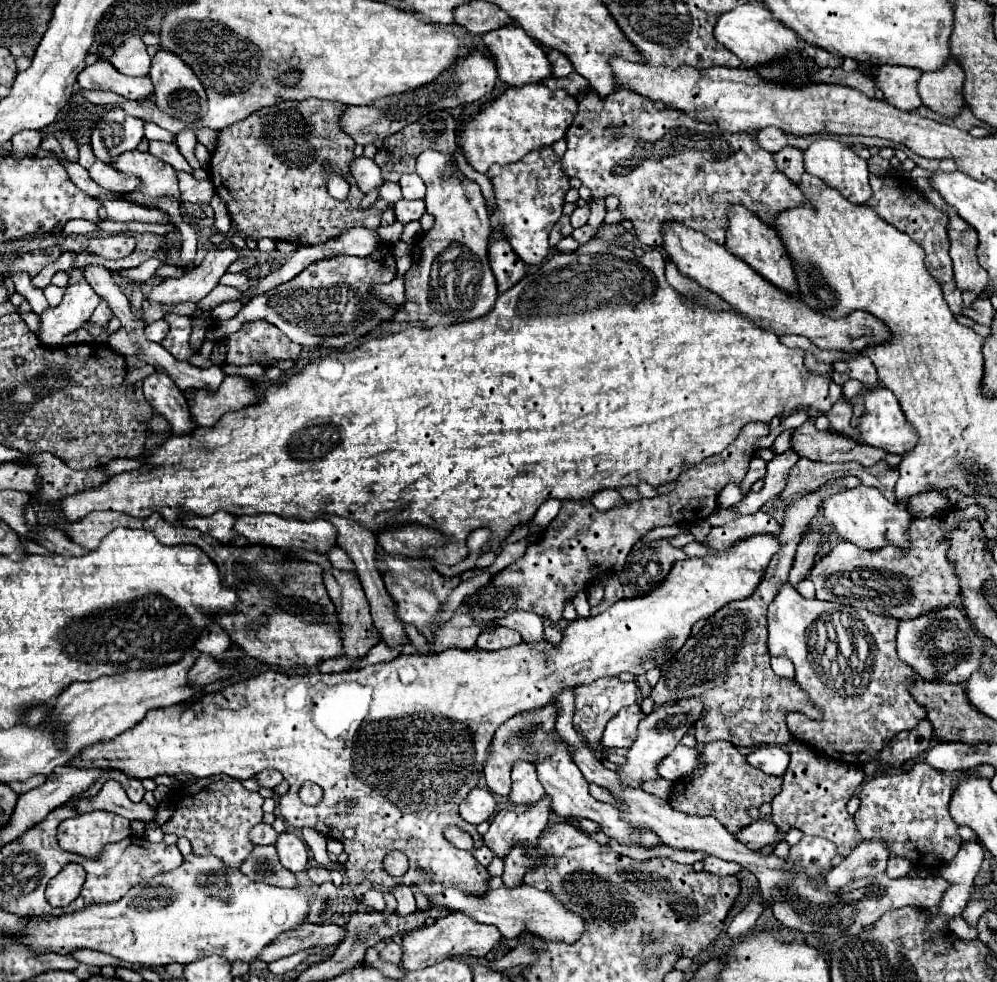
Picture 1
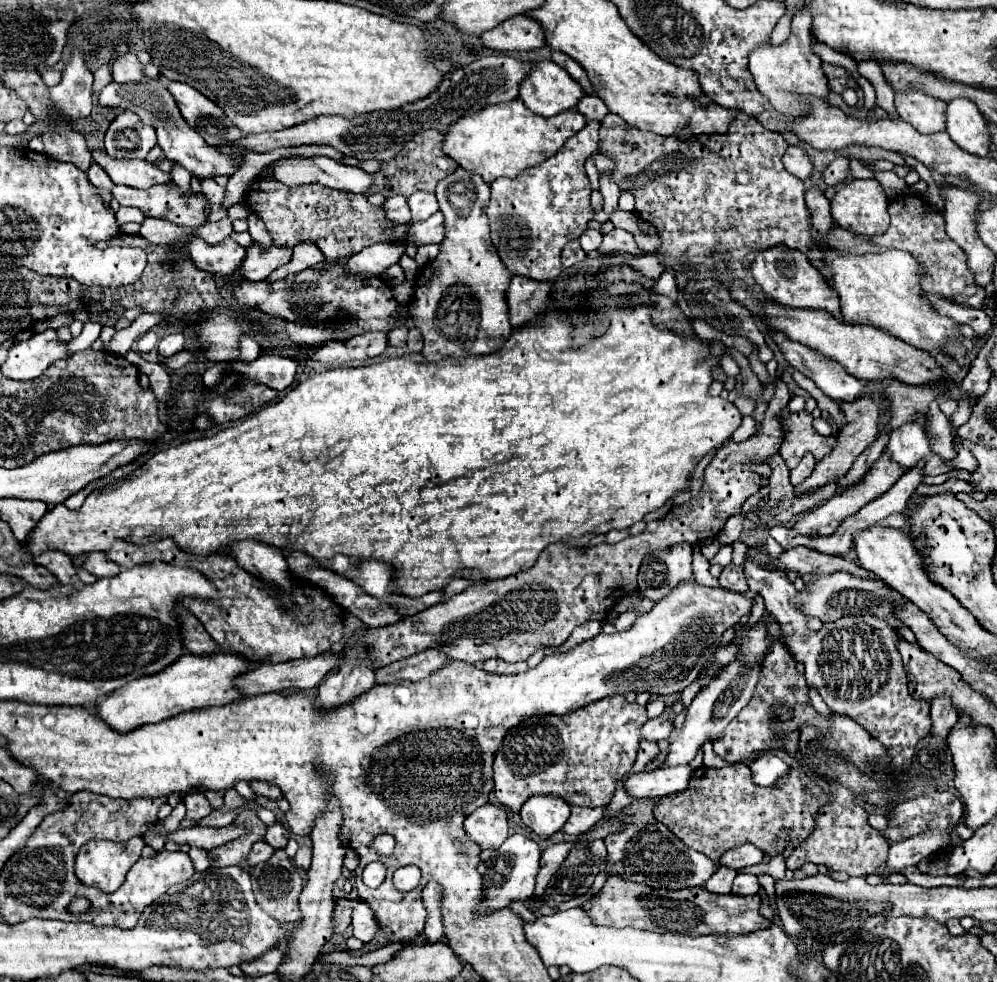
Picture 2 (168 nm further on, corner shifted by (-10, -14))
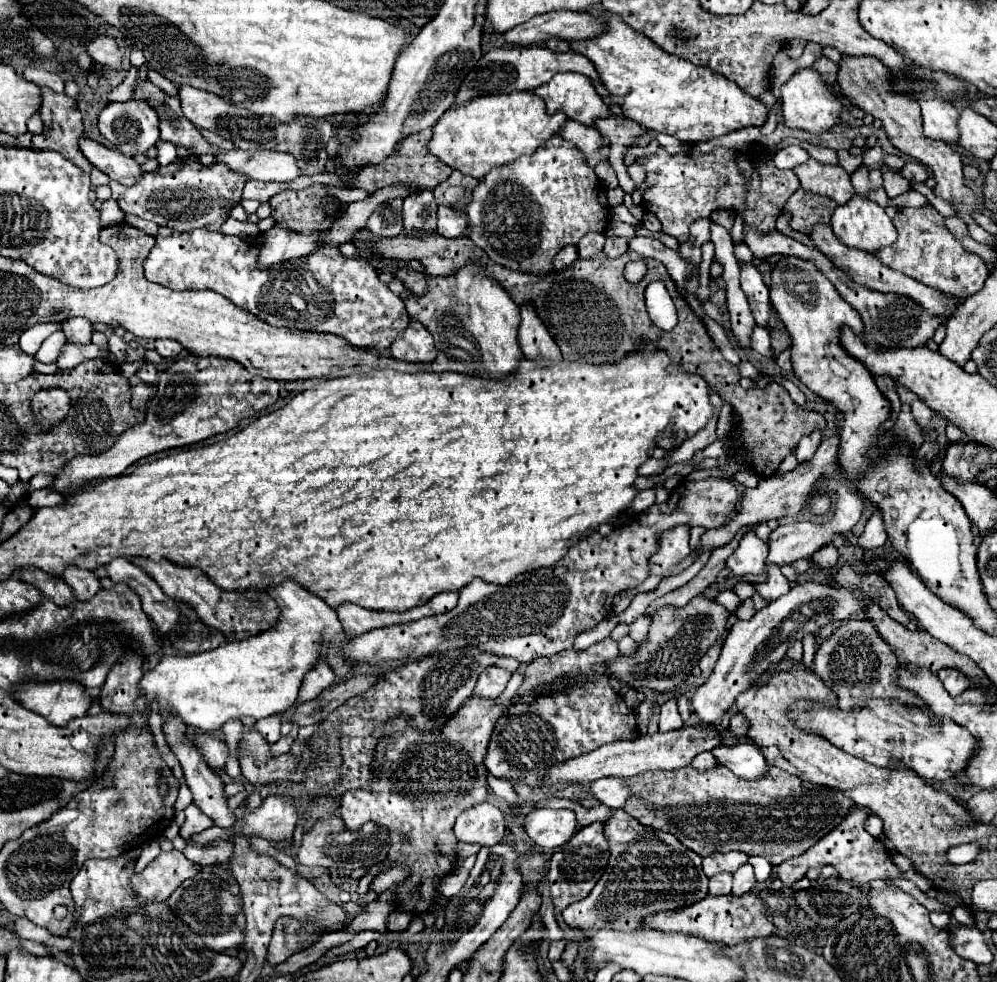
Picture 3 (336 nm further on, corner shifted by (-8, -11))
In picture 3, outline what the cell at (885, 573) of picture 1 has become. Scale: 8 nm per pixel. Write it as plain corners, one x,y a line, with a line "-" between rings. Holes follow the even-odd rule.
799,583
787,595
757,611
749,621
739,619
727,635
713,673
693,693
691,707
695,715
707,725
719,725
723,713
735,705
735,697
749,689
749,685
753,685
753,681
763,675
769,665
785,659
787,647
795,639
803,639
803,635
815,633
827,623
847,621
849,617
865,619
865,601
855,597
849,589
831,583

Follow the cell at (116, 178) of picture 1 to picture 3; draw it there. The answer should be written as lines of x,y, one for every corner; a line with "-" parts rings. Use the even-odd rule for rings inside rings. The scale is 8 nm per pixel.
191,153
191,157
187,161
179,159
171,165
157,167
151,173
143,173
143,177
141,177
141,181
137,181
137,185
125,187
121,183
111,181
109,187
113,191
113,199
119,203
123,213
133,213
141,219
149,219
149,221
157,223
159,227
169,227
175,231
193,231
199,227
205,227
209,231
219,231
221,225
229,219
231,209
243,199
243,187
247,181
249,181
249,177
245,177
241,173
233,173
233,169
229,169
227,165
221,165
219,161
205,167
205,165
201,165
199,157
193,157
193,153

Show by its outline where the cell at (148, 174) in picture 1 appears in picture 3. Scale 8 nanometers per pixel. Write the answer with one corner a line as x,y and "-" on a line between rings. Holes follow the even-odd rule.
81,137
79,139
79,149
89,159
89,163
93,167
107,173
113,181
117,181
121,185
135,185
143,175
143,171
137,165
135,159
125,157
121,151
105,147
105,145
101,145
93,139

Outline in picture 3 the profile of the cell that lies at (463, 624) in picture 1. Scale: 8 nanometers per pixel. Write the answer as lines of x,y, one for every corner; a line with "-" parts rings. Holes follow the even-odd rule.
355,675
355,677
349,677
349,679
341,681
335,687
329,687
323,693
319,693
315,699
297,705
295,713
289,717
289,721
299,725
299,727
323,721
341,703
355,697
357,693
367,691
377,681
377,677
379,675

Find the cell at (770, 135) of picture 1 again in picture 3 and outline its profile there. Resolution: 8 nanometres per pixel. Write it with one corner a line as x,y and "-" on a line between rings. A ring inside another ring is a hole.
791,145
791,147
777,151
775,157
773,157
773,163
777,165
777,169
793,169
793,167
805,163
807,159
809,159
809,153
805,149

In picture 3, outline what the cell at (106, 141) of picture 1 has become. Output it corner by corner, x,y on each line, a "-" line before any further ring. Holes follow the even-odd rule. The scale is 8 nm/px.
131,97
125,103
109,103
97,119
97,127
101,135
113,143
123,155
141,155
149,147
153,147
159,139
159,117
147,101

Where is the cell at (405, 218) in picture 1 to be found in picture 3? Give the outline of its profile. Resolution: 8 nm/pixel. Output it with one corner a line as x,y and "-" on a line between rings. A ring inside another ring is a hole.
441,205
437,213
437,233
443,237
461,237
467,229
467,215

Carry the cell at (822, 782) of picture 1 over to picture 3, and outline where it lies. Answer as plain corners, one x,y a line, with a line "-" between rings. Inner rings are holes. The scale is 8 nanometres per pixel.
855,807
853,813
849,813
837,829
833,829
829,835
825,835
825,837
823,837
819,843
815,843
809,851
805,851
805,853
799,855
799,857
787,859
787,861
783,861
781,865
773,867
773,875
771,875
771,877
777,877
777,879
781,879
785,885
789,885
789,883
795,883
795,881
803,879
805,873
807,873
811,867
833,865
833,867
839,871
841,879
853,881
857,887
863,887
863,885
867,885
867,883
873,881
873,879
905,877
905,879
911,879
913,883
917,883
917,887
919,887
921,891
929,891
929,889
931,889
931,881
925,879
921,873
917,873
917,871
899,873
899,869
897,869
897,867
893,865
893,861
891,861
889,851
881,845
881,839
875,839
875,837
871,837
871,835
865,831
865,827
863,827
865,819
867,819
867,813
861,811
859,807

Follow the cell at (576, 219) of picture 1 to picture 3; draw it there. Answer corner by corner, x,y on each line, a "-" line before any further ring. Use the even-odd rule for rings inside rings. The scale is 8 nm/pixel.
589,233
587,237
583,237
577,245
579,249
579,257
581,259
589,259
595,257
603,251
603,243
605,243
605,235
603,233

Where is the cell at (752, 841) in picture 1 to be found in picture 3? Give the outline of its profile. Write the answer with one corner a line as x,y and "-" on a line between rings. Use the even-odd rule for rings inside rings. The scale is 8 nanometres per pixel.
729,851
729,853
713,853
703,859
703,871
707,877
717,875
719,871
735,873
749,857
739,851

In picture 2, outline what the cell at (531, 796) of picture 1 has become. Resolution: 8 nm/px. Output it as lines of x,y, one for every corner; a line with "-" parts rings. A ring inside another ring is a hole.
539,794
527,798
519,814
523,824
531,828
537,836
549,838
551,834
563,828
563,824
571,814
571,808
563,798
551,794

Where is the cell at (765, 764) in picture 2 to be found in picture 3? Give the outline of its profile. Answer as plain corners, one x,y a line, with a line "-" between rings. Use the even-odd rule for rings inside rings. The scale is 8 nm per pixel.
741,743
741,745
721,745
713,749
713,755
717,757
719,765
725,765
731,769
737,777
743,779
757,779
767,773
769,765
761,751
753,743

